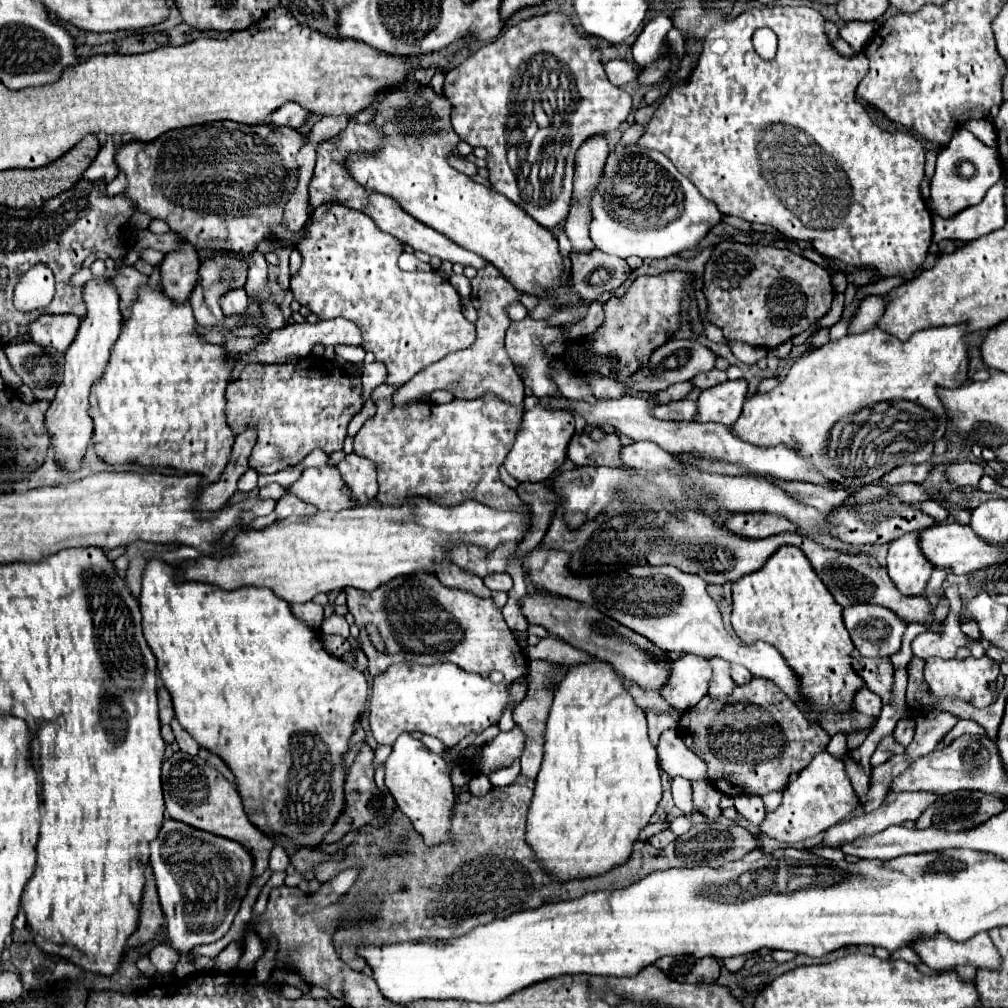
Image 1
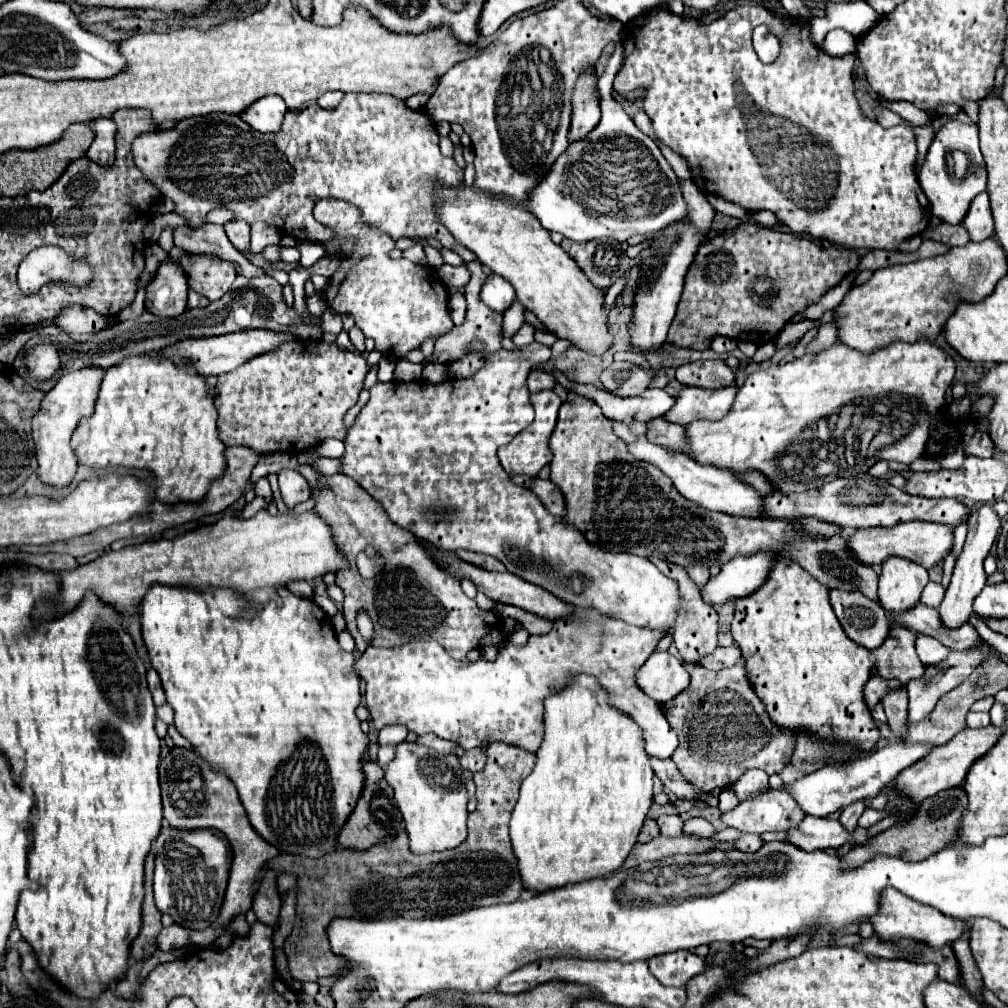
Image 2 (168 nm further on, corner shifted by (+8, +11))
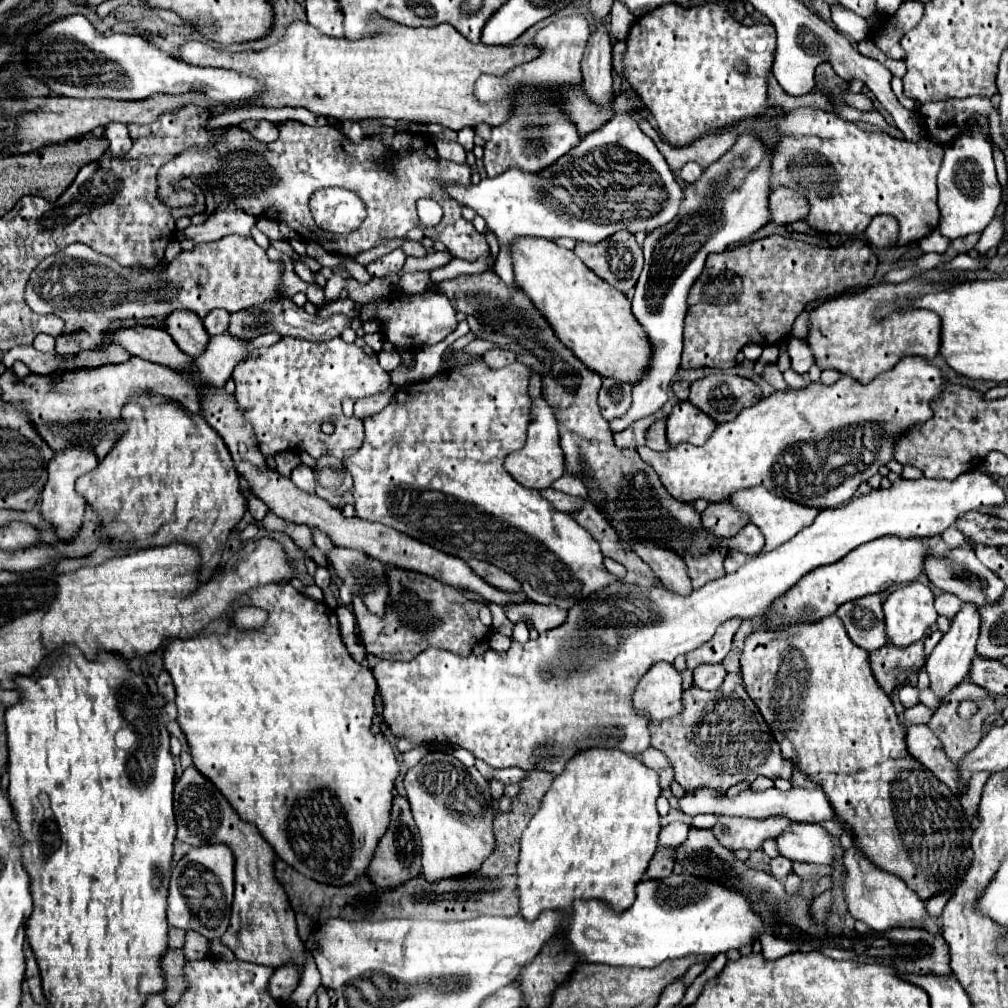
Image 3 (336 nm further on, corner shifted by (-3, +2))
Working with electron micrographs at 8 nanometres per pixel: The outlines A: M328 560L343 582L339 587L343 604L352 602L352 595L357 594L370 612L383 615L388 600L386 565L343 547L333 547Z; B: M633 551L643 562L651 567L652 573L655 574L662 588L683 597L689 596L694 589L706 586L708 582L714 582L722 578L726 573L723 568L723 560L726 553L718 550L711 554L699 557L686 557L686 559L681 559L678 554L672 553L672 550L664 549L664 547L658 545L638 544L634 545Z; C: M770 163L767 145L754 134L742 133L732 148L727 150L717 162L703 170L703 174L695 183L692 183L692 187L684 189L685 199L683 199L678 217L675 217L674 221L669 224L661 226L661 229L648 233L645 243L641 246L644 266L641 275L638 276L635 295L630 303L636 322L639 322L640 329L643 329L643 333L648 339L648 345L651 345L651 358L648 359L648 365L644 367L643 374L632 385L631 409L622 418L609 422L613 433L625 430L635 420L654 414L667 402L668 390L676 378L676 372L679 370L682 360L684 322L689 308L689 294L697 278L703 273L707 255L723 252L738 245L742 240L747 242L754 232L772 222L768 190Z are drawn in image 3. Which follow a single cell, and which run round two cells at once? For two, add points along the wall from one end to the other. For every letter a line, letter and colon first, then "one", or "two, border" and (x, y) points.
A: one
B: two, border (684, 559), (691, 585), (694, 588)
C: one

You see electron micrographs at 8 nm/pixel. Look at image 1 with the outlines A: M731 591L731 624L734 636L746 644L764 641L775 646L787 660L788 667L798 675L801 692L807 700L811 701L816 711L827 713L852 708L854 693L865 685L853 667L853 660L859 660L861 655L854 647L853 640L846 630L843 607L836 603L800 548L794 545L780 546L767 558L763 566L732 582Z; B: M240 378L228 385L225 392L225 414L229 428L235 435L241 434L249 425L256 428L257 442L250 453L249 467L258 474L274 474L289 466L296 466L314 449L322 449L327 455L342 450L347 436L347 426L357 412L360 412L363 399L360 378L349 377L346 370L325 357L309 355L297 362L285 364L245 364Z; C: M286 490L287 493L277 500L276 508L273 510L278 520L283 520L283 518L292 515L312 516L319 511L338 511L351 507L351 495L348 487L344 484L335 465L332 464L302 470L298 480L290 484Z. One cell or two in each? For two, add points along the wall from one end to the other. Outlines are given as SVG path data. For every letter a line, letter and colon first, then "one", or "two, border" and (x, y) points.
A: one
B: one
C: two, border (287, 493), (291, 492), (304, 501), (311, 503), (318, 511)

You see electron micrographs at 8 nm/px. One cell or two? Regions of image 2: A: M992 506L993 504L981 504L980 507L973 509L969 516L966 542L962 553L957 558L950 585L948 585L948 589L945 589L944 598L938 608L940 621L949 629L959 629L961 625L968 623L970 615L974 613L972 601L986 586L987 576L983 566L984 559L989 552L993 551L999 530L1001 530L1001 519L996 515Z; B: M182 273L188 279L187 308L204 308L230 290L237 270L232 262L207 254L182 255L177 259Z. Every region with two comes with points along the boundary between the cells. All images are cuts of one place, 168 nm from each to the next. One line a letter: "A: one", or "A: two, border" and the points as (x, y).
A: one
B: two, border (189, 290), (193, 289), (211, 301)

